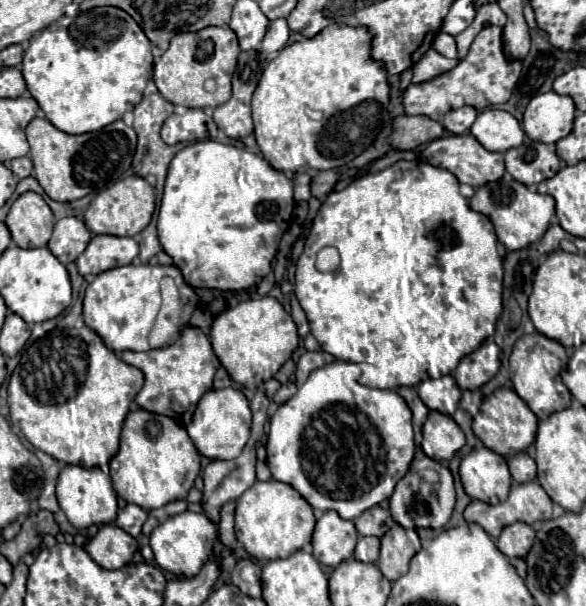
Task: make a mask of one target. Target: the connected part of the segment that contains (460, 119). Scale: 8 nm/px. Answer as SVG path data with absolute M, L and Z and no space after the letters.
M463 106L459 110L447 112L443 118L443 126L451 134L465 134L471 128L471 124L475 122L475 118L477 118L477 110L471 106Z

